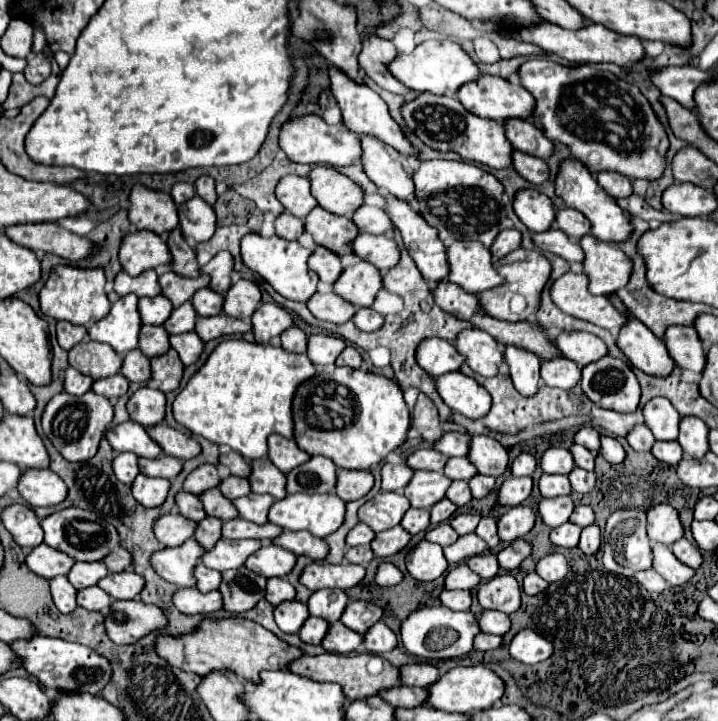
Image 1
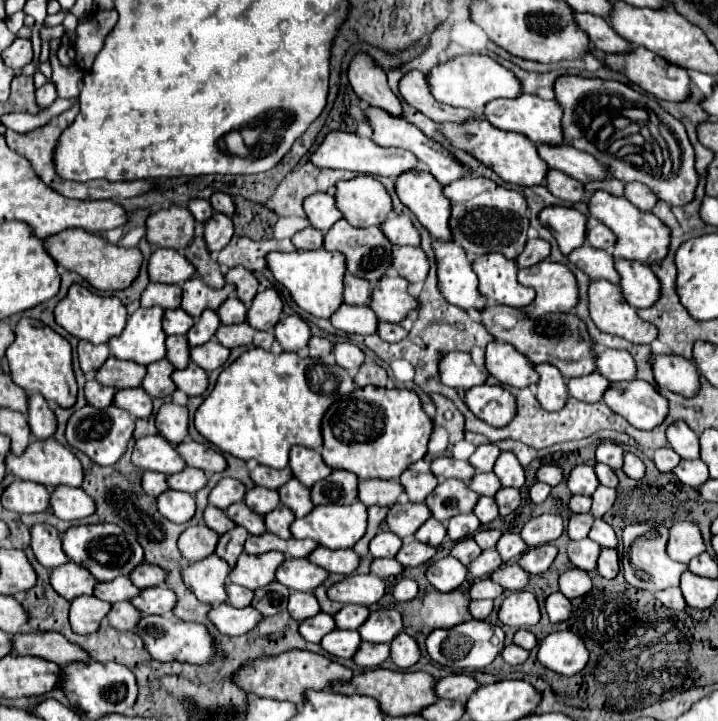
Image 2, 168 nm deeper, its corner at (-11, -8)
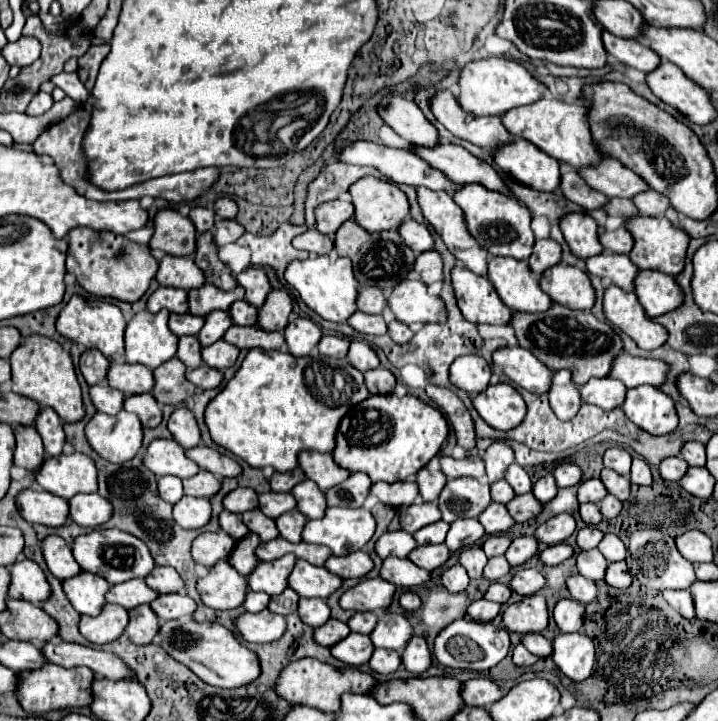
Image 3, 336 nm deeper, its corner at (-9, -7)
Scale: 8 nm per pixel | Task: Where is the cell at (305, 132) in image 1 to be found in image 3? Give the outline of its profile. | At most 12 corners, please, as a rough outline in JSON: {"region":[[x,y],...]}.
{"region":[[354,141],[338,161],[370,165],[392,183],[444,191],[450,183],[424,159],[372,141]]}

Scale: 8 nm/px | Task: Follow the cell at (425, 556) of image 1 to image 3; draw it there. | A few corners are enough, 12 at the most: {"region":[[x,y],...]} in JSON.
{"region":[[456,563],[442,571],[440,583],[450,593],[468,587],[466,569]]}

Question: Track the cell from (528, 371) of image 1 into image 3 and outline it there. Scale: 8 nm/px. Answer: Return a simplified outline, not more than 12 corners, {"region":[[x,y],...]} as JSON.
{"region":[[570,371],[552,375],[548,391],[554,415],[568,421],[582,405]]}

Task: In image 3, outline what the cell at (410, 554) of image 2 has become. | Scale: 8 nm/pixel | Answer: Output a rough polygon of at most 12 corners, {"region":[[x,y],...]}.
{"region":[[442,545],[416,547],[408,557],[418,567],[434,571],[446,563],[450,549]]}

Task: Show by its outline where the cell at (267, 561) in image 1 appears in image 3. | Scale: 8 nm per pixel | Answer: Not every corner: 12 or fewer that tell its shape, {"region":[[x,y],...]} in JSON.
{"region":[[302,559],[288,587],[300,597],[326,599],[342,579]]}

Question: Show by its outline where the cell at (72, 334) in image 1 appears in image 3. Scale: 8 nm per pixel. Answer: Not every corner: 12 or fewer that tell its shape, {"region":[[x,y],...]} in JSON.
{"region":[[98,349],[80,355],[88,385],[104,381],[110,361]]}

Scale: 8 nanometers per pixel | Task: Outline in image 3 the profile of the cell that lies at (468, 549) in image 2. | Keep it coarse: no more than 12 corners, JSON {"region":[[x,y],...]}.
{"region":[[480,545],[460,551],[470,579],[482,577],[488,557]]}

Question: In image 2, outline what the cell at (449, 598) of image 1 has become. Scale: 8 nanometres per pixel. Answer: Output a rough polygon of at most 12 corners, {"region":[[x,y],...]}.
{"region":[[472,600],[470,614],[486,620],[492,612],[492,600]]}

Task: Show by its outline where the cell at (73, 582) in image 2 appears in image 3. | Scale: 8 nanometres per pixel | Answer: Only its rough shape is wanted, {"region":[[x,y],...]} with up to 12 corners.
{"region":[[80,571],[62,581],[72,607],[98,615],[106,579]]}

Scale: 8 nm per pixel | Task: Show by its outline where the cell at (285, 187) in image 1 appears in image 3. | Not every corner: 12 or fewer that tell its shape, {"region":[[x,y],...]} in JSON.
{"region":[[326,201],[316,207],[316,229],[334,235],[354,215],[350,201]]}

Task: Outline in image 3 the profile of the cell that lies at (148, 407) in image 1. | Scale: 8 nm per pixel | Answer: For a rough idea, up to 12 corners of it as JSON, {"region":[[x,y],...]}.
{"region":[[178,407],[168,431],[184,449],[200,443],[200,429],[190,409]]}

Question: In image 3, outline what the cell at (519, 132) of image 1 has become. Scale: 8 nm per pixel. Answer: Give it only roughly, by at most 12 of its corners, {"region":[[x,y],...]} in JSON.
{"region":[[612,157],[578,171],[592,189],[632,199],[644,179]]}

